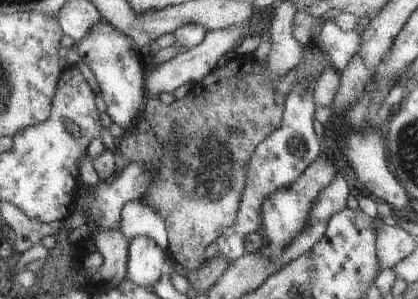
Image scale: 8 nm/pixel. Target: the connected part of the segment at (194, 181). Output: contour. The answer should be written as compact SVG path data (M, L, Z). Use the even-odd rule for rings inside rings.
M316 35L311 42L302 46L303 60L287 74L274 78L267 77L267 60L236 54L226 65L217 66L202 81L196 81L190 93L182 100L166 105L162 104L162 100L152 97L143 113L143 118L150 121L150 130L128 131L117 140L116 148L120 164L136 162L145 165L148 171L155 171L149 181L147 192L140 200L145 206L152 207L164 220L170 258L186 267L188 271L204 266L202 260L204 250L212 245L212 242L215 242L214 238L219 238L228 226L235 224L242 196L245 196L251 157L284 122L285 103L290 92L303 81L309 83L310 89L315 89L318 78L326 68L332 66L319 48ZM170 150L174 150L180 164L170 164Z

